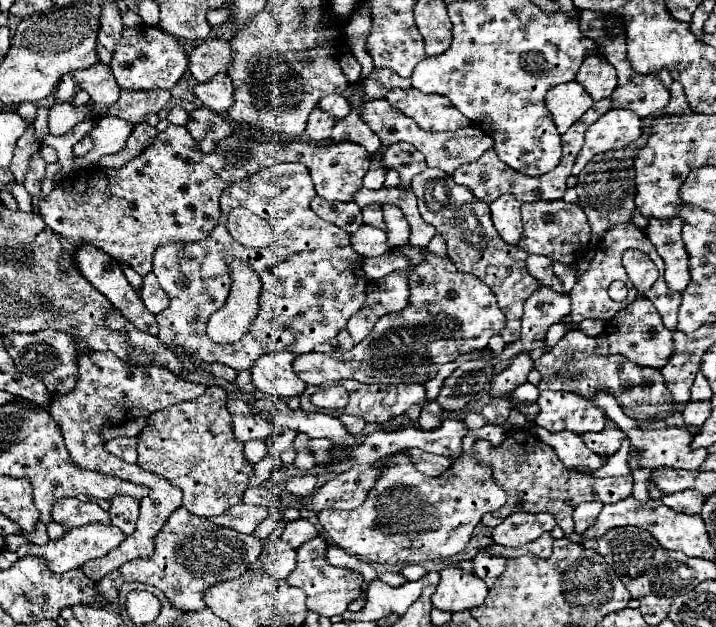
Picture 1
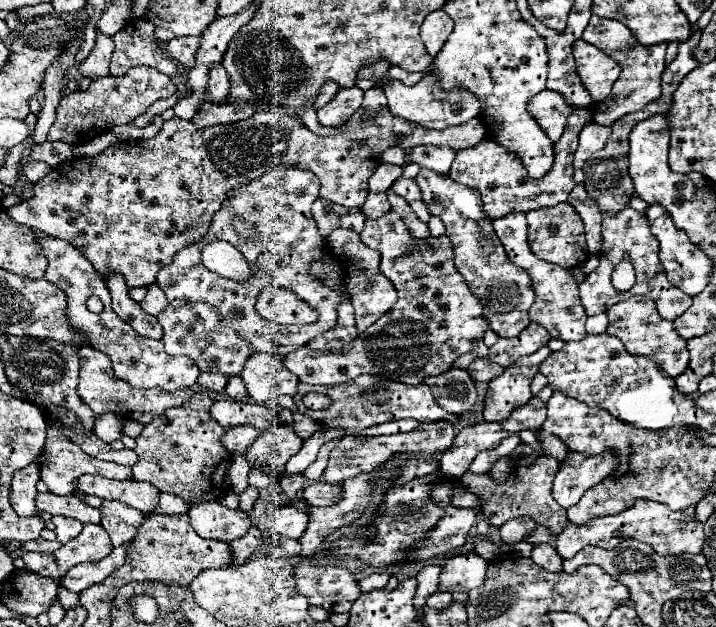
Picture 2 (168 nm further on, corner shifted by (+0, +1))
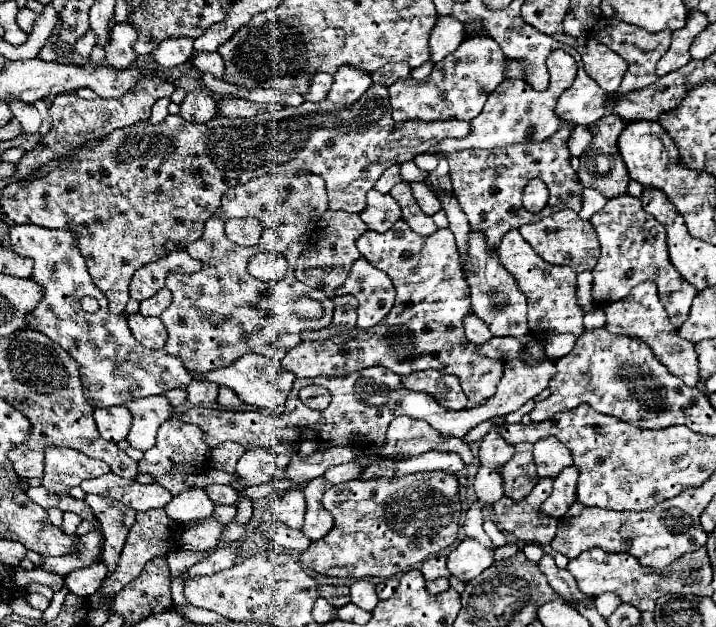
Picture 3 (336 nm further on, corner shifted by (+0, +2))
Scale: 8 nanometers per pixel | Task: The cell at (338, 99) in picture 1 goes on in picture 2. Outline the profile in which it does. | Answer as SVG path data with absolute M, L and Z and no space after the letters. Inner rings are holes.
M326 81L324 85L322 85L322 89L320 89L320 93L316 95L316 101L314 101L314 109L320 109L320 107L324 107L334 95L336 95L336 91L338 91L338 85L334 83L334 81Z

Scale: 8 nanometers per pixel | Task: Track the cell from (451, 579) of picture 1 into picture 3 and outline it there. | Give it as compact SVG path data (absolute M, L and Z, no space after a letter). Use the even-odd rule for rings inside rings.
M462 540L458 548L448 554L448 570L454 578L462 582L470 582L480 576L494 562L494 554L490 548L478 544L476 540Z

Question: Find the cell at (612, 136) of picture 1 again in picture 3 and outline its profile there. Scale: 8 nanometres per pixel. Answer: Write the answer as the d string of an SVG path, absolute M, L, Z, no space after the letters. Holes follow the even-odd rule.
M574 126L572 134L570 134L570 140L568 140L568 148L570 148L572 156L582 156L582 152L592 142L592 138L594 138L594 134L590 132L590 128Z

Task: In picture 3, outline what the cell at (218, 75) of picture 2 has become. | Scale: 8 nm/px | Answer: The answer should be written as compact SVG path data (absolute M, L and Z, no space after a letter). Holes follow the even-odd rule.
M202 52L194 58L194 66L204 72L204 74L212 74L214 78L222 80L224 78L224 62L220 58L218 52Z

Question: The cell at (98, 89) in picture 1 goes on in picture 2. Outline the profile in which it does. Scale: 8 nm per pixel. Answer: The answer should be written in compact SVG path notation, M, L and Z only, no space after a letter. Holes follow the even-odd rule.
M96 29L96 45L92 47L90 55L86 57L86 61L80 65L80 73L90 77L90 79L98 79L98 77L106 77L108 75L108 67L110 67L110 57L114 51L114 41L110 35L104 35Z

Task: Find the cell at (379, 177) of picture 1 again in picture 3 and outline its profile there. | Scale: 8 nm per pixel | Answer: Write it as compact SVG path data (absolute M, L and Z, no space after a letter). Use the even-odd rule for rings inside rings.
M394 164L394 166L390 166L390 168L378 178L378 182L374 184L374 188L376 188L378 192L382 192L382 194L388 194L390 188L392 188L394 184L398 184L398 182L402 182L402 176L400 176L398 164Z

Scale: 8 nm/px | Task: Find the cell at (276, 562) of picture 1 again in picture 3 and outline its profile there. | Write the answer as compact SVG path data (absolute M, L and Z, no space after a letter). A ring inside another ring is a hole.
M276 524L274 526L274 536L272 536L282 548L292 550L302 554L308 546L310 546L310 538L306 538L306 534L302 534L300 530L292 530L284 524Z

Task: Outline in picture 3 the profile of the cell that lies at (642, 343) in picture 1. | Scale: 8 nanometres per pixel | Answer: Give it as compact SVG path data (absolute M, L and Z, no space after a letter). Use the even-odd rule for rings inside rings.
M642 282L636 288L630 290L630 294L610 306L604 308L606 312L606 330L610 334L624 334L630 338L638 338L644 344L650 346L650 350L654 352L654 356L678 378L682 378L686 382L686 386L696 386L698 384L698 358L694 352L694 344L682 340L676 334L674 324L668 320L666 310L662 308L660 300L658 300L658 292L656 292L656 284L654 282Z

